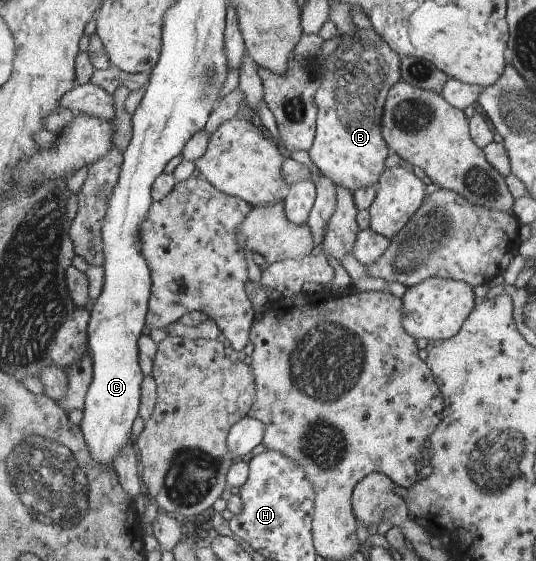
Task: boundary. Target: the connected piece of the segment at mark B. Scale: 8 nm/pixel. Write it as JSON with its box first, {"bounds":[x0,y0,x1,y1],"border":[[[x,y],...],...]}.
{"bounds":[308,24,403,192],"border":[[[339,24],[339,34],[333,37],[333,53],[328,65],[330,74],[316,94],[319,109],[314,145],[308,150],[311,160],[339,187],[347,187],[353,192],[363,187],[376,186],[387,170],[385,160],[392,150],[383,134],[383,115],[386,98],[391,88],[403,80],[403,57],[395,52],[377,32],[374,24]]]}

